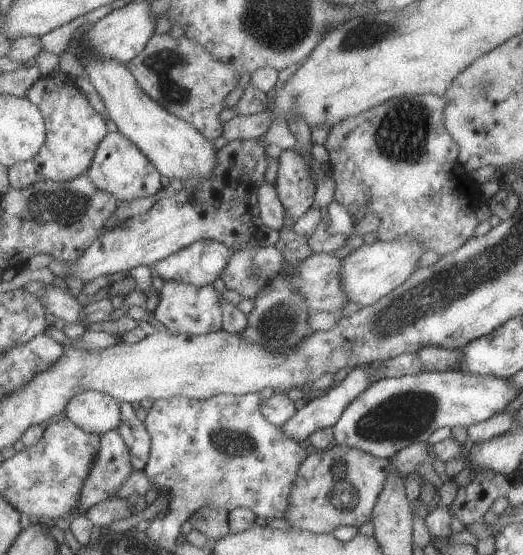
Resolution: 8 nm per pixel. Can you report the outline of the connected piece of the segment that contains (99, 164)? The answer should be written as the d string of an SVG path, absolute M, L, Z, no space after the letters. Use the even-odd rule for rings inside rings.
M120 130L111 132L99 147L97 158L87 175L105 192L117 196L120 202L129 202L147 196L157 196L165 187L163 173L146 152Z

